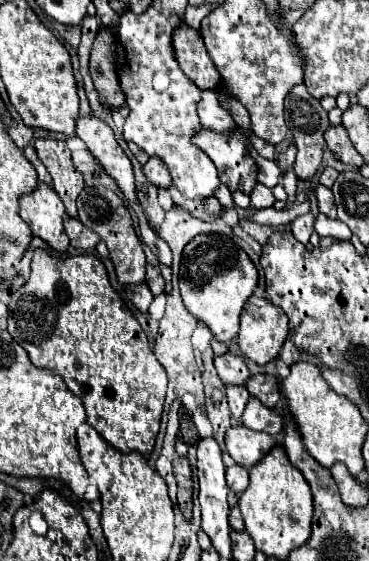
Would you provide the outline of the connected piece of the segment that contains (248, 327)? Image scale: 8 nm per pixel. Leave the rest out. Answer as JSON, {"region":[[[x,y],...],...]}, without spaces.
{"region":[[[251,296],[241,312],[237,344],[249,360],[265,366],[275,360],[289,334],[287,314],[267,298]]]}

